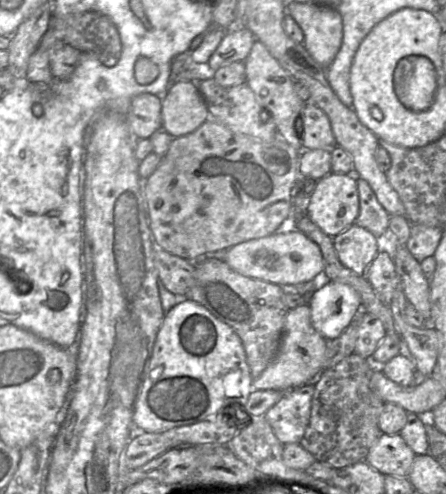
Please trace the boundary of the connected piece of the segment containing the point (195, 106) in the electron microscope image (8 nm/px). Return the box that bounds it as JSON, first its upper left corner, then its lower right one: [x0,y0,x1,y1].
[161,82,209,138]

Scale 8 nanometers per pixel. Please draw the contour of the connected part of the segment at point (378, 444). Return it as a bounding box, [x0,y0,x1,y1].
[365,433,415,478]

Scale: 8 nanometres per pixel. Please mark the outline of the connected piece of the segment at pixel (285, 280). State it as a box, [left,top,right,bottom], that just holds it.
[224,222,324,286]

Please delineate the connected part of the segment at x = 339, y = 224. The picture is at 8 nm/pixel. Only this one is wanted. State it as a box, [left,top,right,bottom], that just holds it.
[307,172,359,238]

